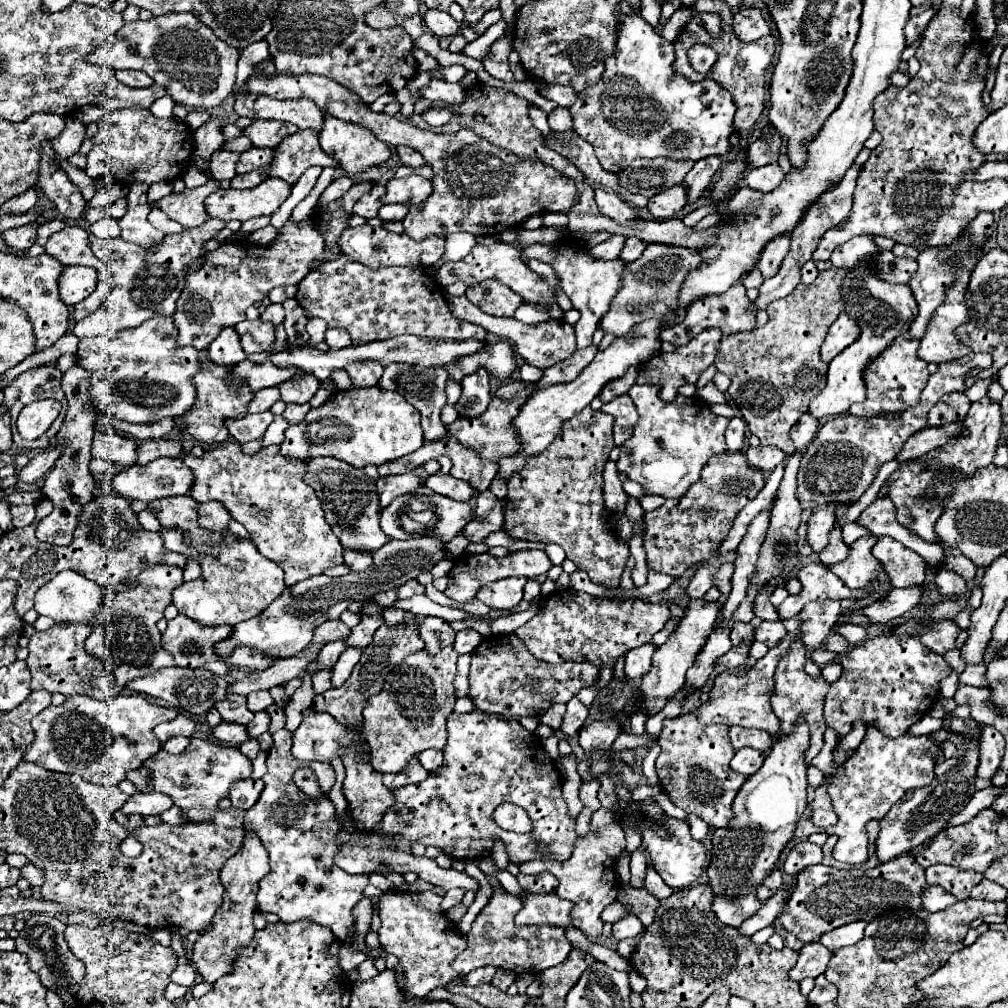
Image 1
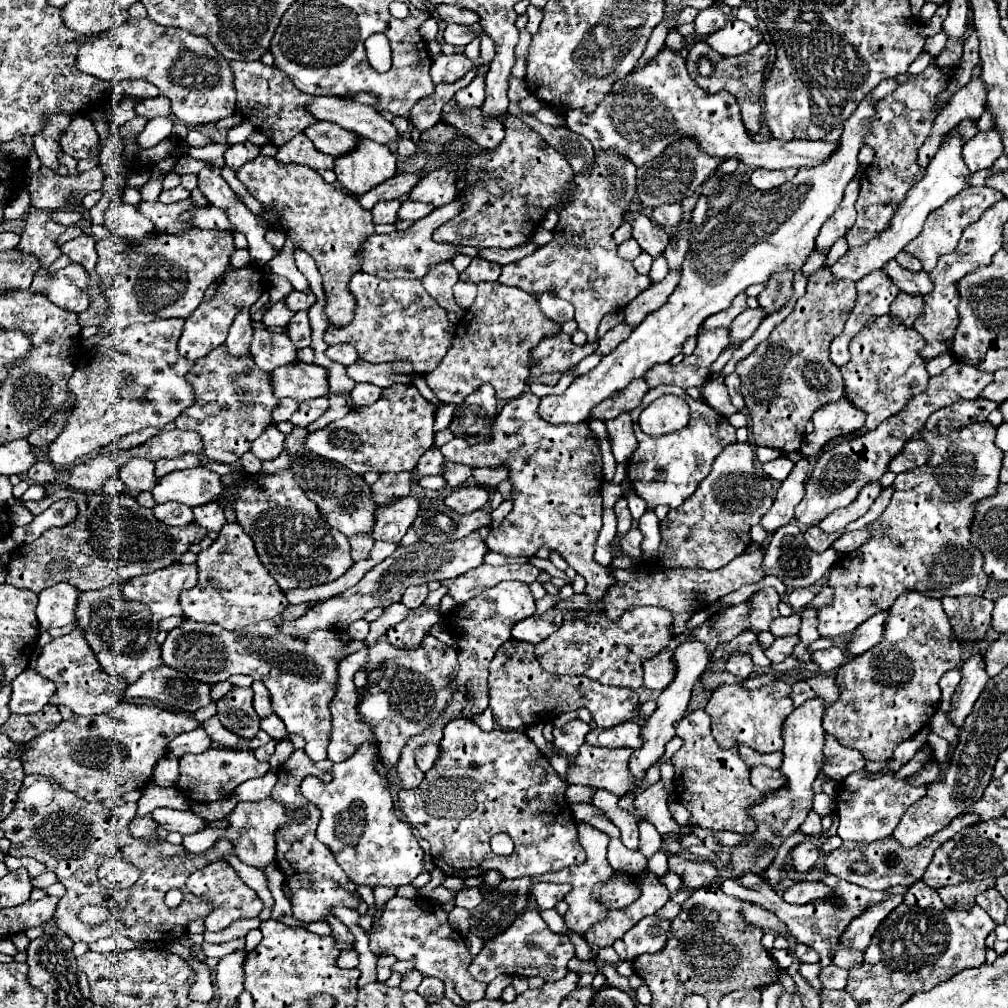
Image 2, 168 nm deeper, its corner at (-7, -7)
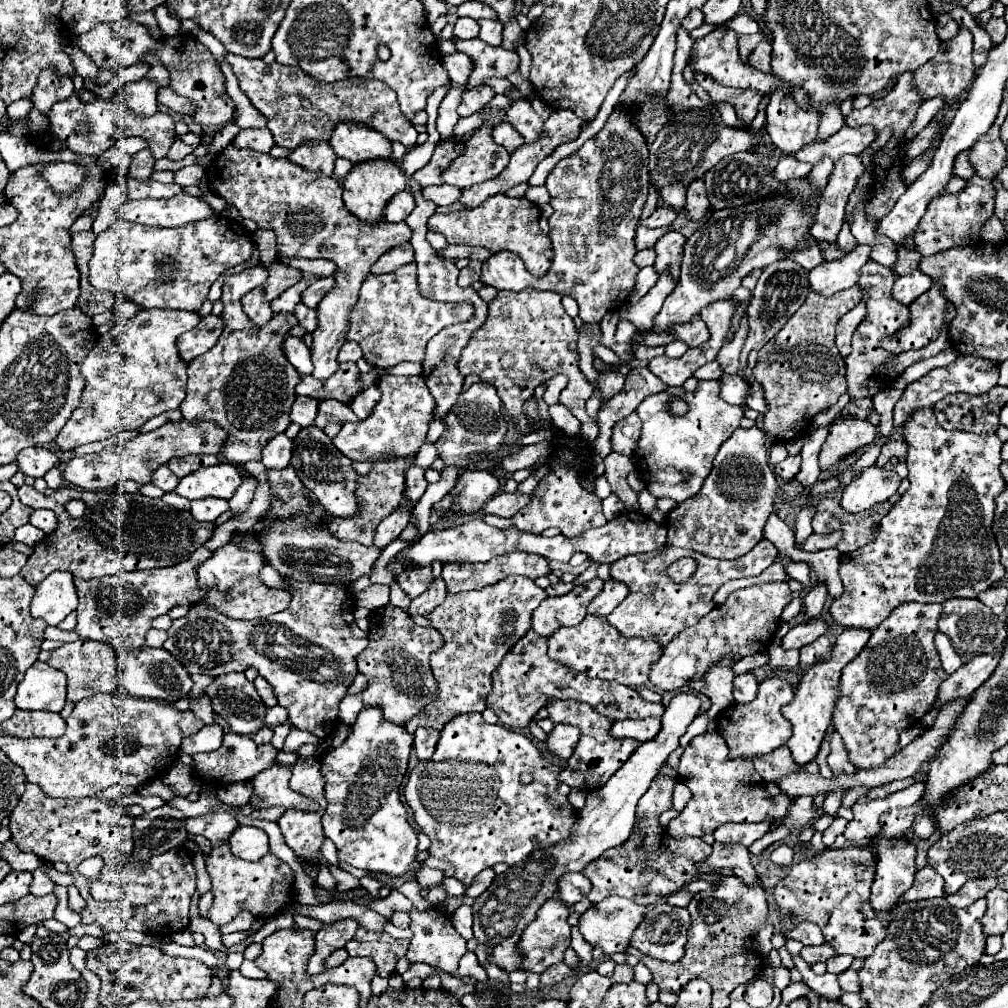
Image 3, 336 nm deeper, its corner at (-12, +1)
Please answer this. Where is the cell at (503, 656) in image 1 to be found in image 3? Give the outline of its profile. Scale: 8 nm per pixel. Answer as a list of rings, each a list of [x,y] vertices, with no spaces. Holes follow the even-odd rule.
[[[529,630],[499,662],[493,672],[493,692],[489,694],[487,706],[499,716],[499,722],[509,728],[525,728],[535,718],[539,708],[547,706],[551,700],[577,700],[589,704],[595,712],[611,718],[611,720],[641,720],[641,718],[661,718],[665,708],[663,704],[653,704],[641,698],[641,694],[629,686],[605,680],[593,680],[589,676],[581,676],[581,672],[573,672],[565,668],[565,664],[557,664],[549,660],[545,648],[545,636]]]

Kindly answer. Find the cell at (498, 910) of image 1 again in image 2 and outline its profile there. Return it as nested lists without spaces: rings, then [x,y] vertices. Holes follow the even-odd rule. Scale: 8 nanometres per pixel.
[[[526,910],[516,922],[496,940],[484,942],[482,952],[472,960],[468,972],[478,982],[492,982],[498,974],[510,976],[540,976],[546,982],[556,982],[566,976],[568,960],[574,958],[574,946],[566,934],[554,934],[540,916],[540,910]]]

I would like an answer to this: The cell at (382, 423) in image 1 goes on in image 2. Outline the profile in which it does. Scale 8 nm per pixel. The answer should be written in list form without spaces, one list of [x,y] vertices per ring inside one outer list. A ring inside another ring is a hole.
[[[392,384],[390,388],[382,390],[382,396],[366,408],[354,408],[350,410],[344,418],[332,422],[328,428],[318,430],[308,434],[306,438],[306,448],[318,456],[336,460],[338,464],[350,468],[356,474],[364,474],[364,472],[412,472],[420,460],[420,456],[432,446],[434,442],[434,412],[436,406],[430,404],[428,400],[424,400],[420,396],[420,392],[416,390],[416,386],[412,384]]]

